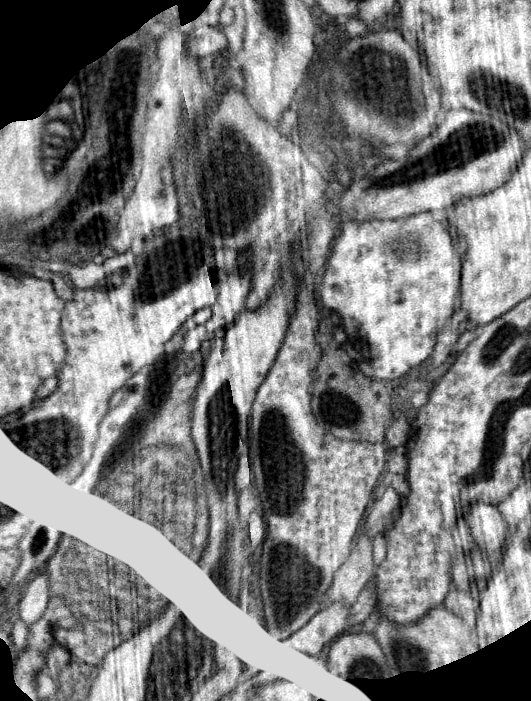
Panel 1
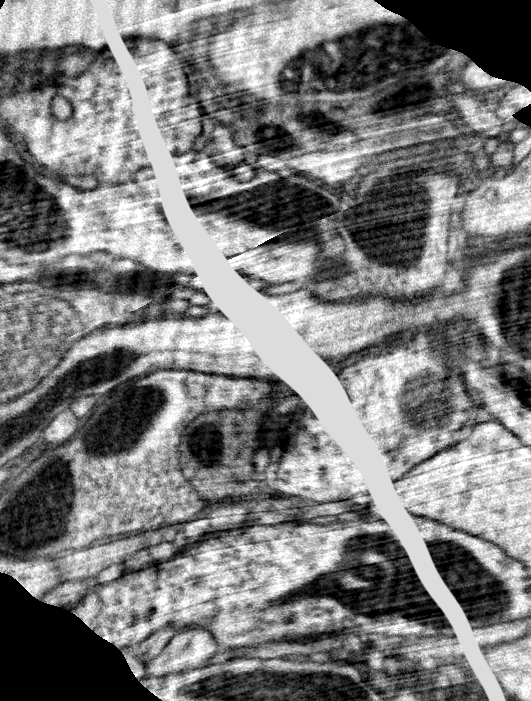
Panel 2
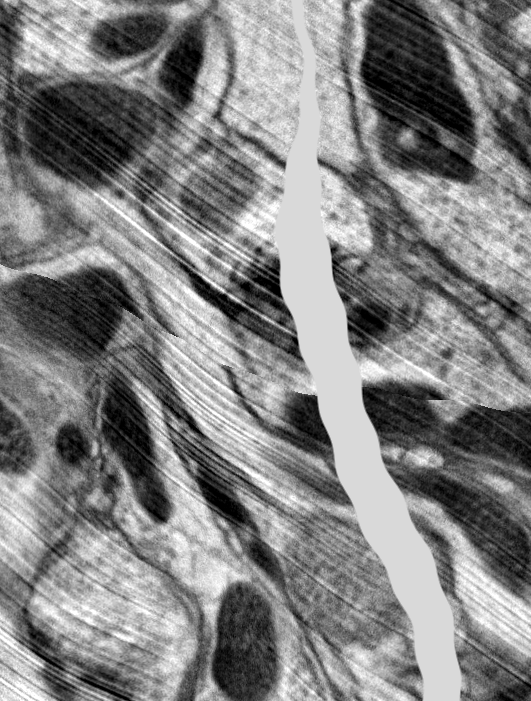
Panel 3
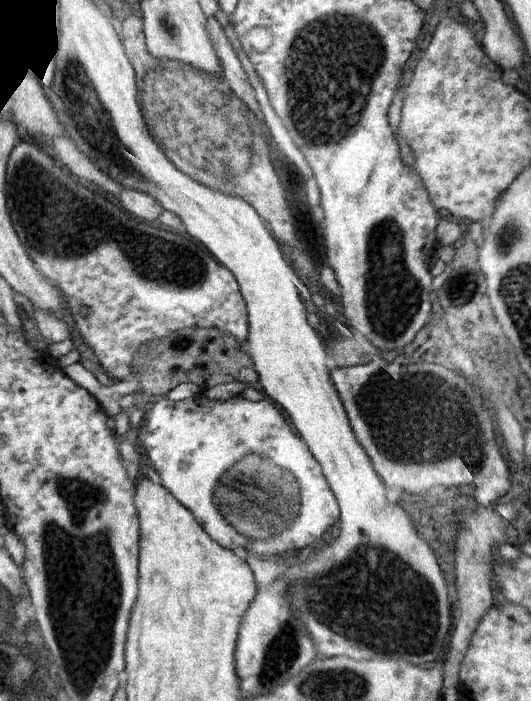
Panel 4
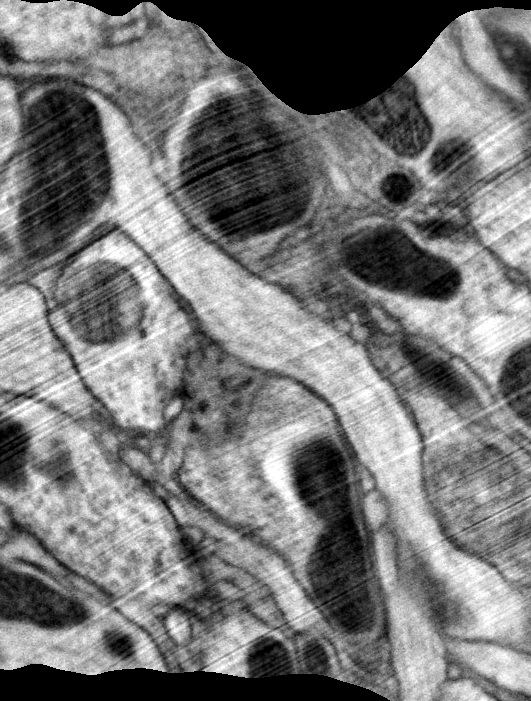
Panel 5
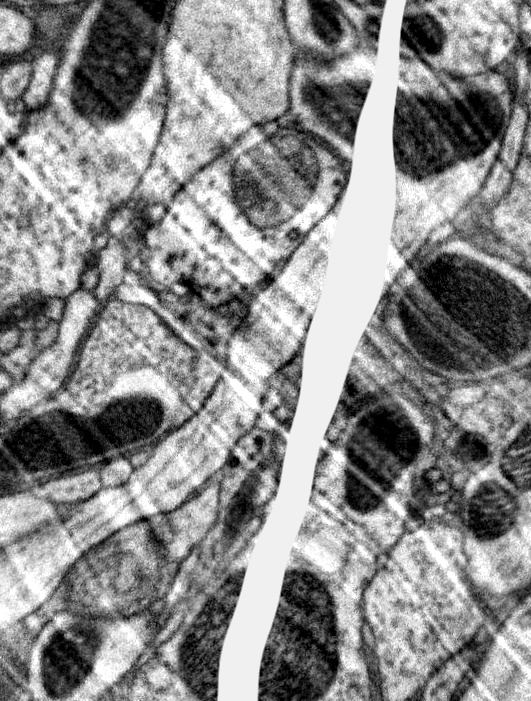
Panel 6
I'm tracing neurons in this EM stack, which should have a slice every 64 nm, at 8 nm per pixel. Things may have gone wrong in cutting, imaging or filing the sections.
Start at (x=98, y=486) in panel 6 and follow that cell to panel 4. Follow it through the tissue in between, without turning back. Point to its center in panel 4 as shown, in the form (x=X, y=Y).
(x=69, y=154)

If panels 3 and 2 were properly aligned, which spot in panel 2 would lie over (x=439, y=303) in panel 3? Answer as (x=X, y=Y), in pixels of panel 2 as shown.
(x=190, y=505)

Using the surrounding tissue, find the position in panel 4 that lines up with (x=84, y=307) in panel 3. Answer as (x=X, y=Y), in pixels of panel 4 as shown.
(x=392, y=410)

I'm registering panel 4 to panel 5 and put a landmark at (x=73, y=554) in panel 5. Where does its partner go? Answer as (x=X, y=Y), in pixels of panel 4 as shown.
(x=1, y=466)

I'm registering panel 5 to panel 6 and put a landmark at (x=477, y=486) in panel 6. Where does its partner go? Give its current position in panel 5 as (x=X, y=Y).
(x=431, y=178)

